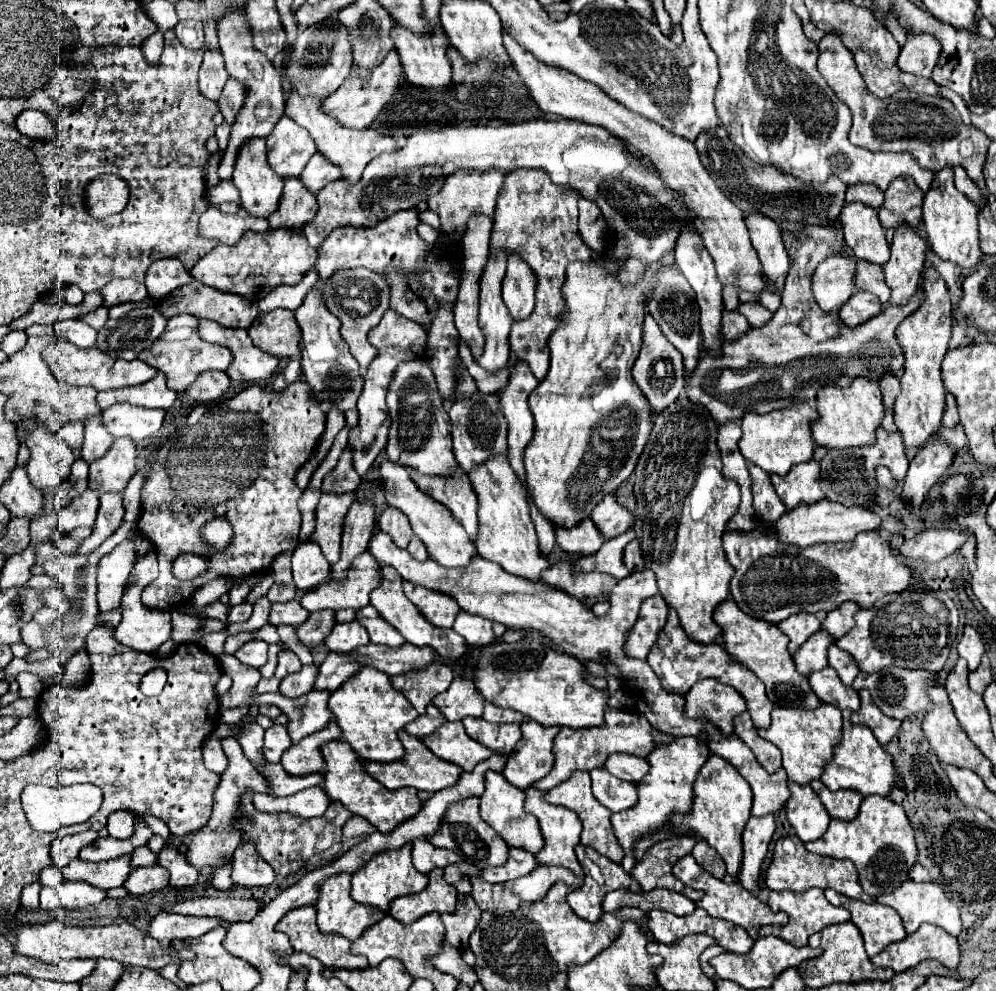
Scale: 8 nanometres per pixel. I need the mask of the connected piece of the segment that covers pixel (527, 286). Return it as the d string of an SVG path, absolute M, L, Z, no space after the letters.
M516 252L508 254L508 270L502 282L502 298L514 320L526 318L534 310L536 274Z

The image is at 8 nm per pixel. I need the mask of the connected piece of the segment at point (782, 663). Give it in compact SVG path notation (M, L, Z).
M732 598L722 602L716 608L714 622L722 628L726 652L730 656L734 656L740 664L744 664L748 670L752 670L764 682L766 694L776 706L802 708L802 710L814 710L814 708L822 706L820 698L810 688L808 676L804 676L796 670L796 664L788 652L788 636L784 636L784 632L780 632L780 628L740 612L740 608L736 606L736 602Z

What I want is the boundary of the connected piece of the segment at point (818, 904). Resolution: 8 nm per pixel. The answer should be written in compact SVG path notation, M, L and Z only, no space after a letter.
M812 888L808 892L770 892L768 896L768 906L774 910L774 912L786 912L790 916L788 924L784 926L766 926L760 930L760 936L768 936L768 934L776 934L780 936L782 940L794 944L794 946L806 946L808 944L808 938L830 926L830 924L840 924L840 922L848 922L850 920L850 912L844 910L844 908L836 908L832 904L828 904L828 900L824 898L824 892L820 892L820 888Z

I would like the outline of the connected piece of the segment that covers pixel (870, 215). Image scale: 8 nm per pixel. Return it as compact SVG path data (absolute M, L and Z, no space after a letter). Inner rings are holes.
M860 202L846 204L842 210L842 232L846 246L858 260L870 264L888 262L890 248L874 208Z

